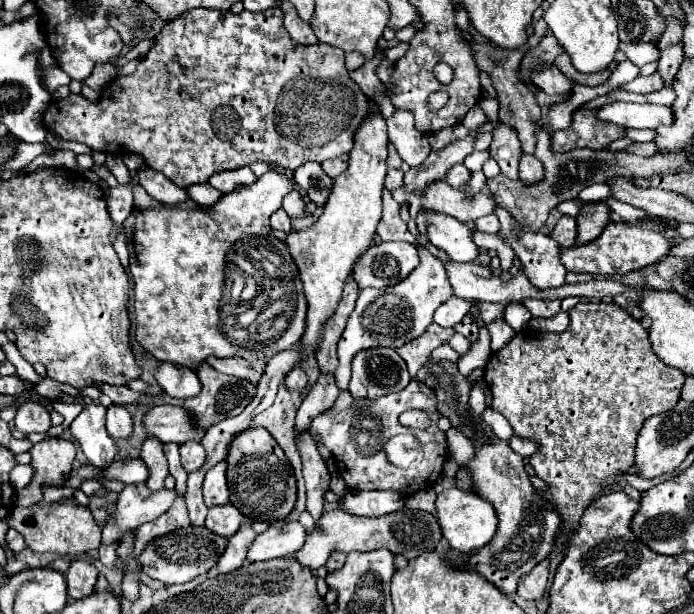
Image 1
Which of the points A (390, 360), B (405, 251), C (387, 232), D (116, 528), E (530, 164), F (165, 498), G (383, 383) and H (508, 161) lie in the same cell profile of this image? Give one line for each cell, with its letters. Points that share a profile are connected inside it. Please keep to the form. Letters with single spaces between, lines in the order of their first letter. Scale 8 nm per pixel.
A G
B
C
D F
E
H

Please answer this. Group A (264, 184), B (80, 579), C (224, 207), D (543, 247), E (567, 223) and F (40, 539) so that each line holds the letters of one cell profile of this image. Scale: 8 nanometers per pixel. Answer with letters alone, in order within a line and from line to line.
A C
B
D
E
F

